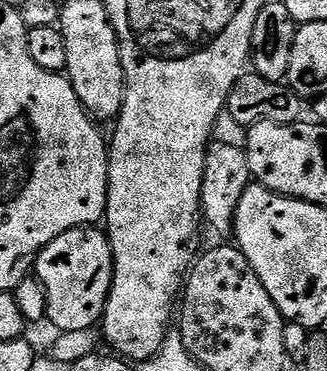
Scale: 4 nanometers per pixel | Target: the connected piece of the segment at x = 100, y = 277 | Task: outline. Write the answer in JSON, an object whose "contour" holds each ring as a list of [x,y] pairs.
{"contour":[[[94,226],[78,227],[69,233],[61,233],[61,237],[45,245],[43,252],[35,258],[33,274],[47,290],[47,319],[56,327],[56,332],[89,331],[103,318],[103,310],[113,285],[115,262],[111,252],[111,243],[106,234],[102,230],[95,230],[99,229]]]}

